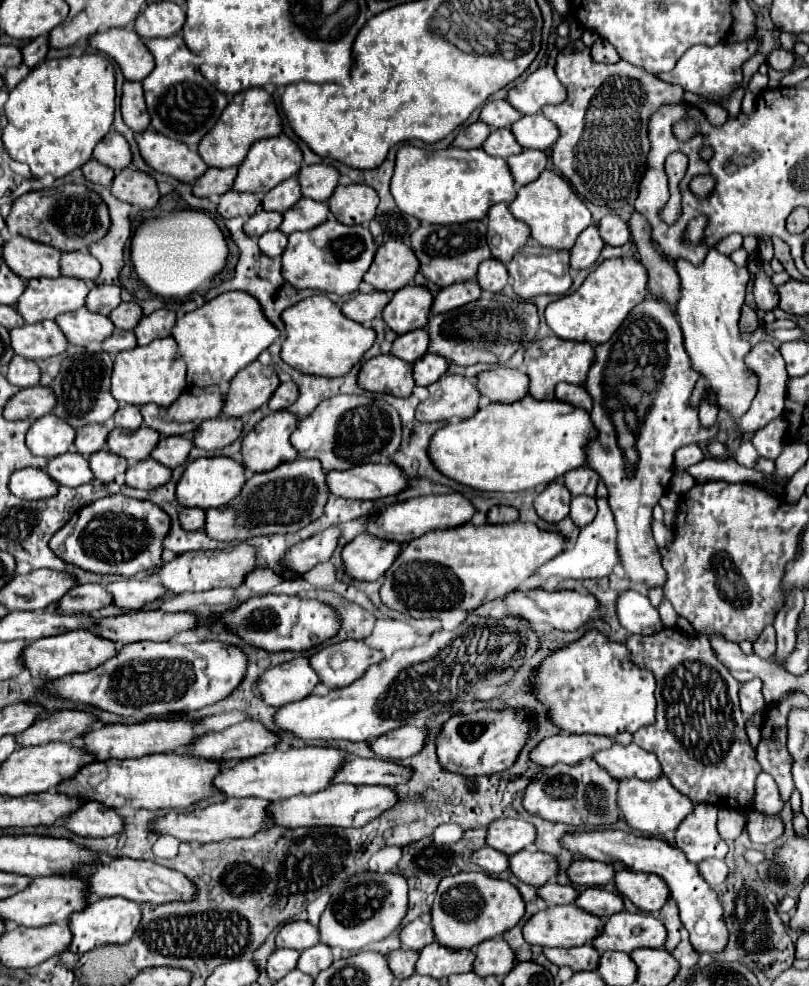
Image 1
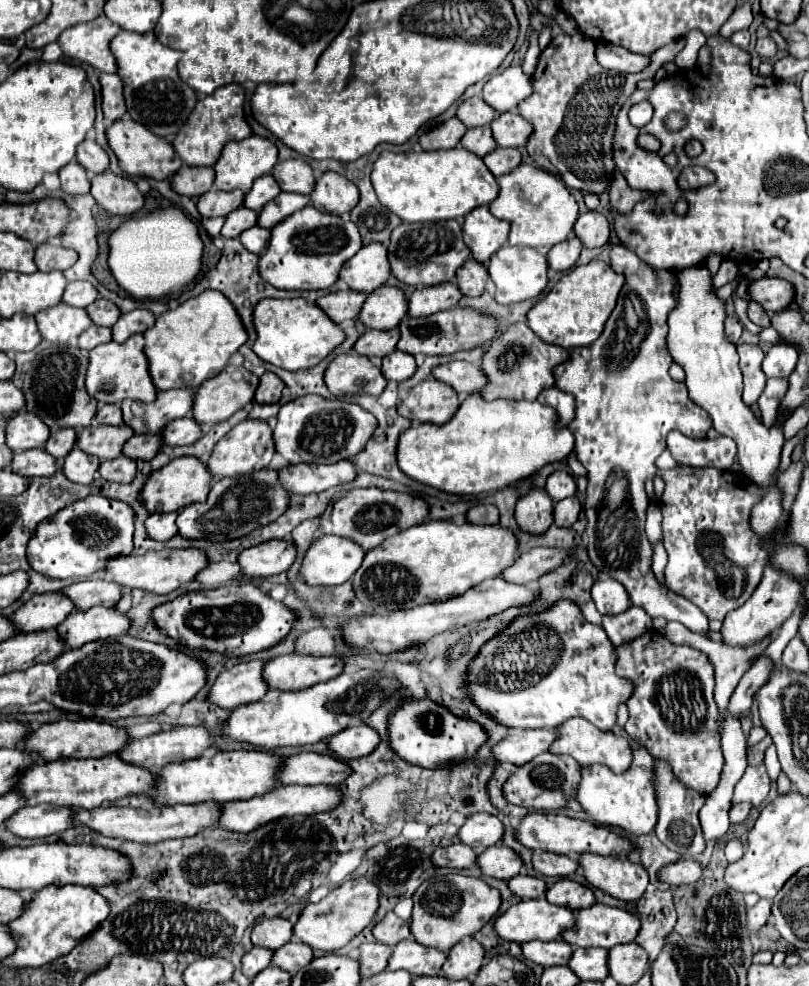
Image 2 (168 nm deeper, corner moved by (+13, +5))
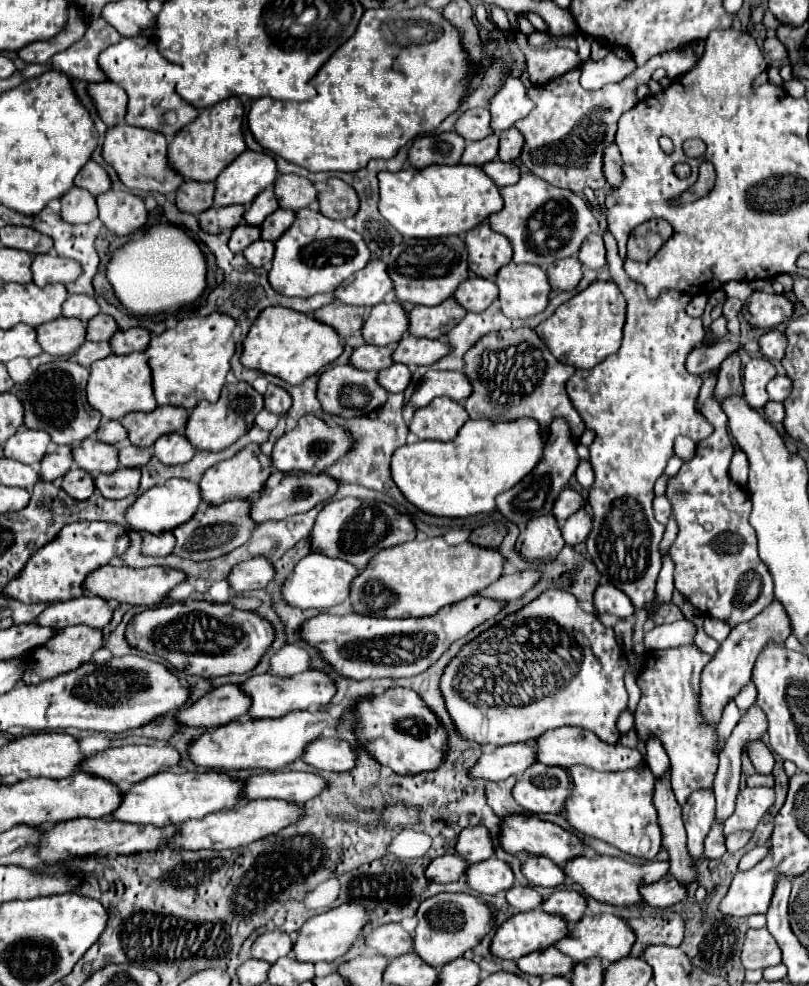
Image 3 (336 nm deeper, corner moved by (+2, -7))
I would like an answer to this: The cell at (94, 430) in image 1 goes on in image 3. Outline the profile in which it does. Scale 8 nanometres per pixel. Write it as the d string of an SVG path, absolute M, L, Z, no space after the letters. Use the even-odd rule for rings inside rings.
M53 447L41 461L41 479L53 481L57 477L63 477L73 467L73 455L71 447Z

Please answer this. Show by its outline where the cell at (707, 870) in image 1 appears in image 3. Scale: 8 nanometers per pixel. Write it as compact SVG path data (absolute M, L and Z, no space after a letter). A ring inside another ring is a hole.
M667 873L659 883L651 883L641 887L643 901L651 907L673 907L687 897L687 887L681 887L671 873Z

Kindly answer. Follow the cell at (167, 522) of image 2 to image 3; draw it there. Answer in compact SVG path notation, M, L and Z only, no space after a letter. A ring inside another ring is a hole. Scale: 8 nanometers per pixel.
M173 533L165 535L143 535L143 553L165 557L173 553Z

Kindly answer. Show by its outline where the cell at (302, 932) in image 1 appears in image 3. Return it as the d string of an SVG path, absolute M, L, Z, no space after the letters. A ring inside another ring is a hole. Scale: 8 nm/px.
M279 929L259 935L251 947L255 959L265 959L269 963L275 963L277 959L289 955L291 951L293 951L293 939Z

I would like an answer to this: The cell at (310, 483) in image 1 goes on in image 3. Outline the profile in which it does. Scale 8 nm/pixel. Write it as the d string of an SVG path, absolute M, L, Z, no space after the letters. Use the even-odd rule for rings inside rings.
M231 499L221 505L207 505L201 511L193 515L187 523L181 527L173 529L173 535L177 539L175 545L175 555L183 559L193 559L193 561L205 561L205 559L215 559L221 557L241 545L245 545L251 539L251 533L257 529L257 523L249 519L249 499Z

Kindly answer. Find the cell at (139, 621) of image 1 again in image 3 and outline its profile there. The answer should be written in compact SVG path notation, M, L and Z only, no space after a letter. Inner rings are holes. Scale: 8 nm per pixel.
M73 625L73 627L65 627L61 631L57 631L57 635L47 641L43 647L37 647L33 653L31 653L31 667L29 671L25 673L25 679L23 683L35 683L35 677L39 681L45 681L45 679L51 679L51 677L57 677L65 671L73 671L77 669L79 665L91 661L93 653L97 649L101 649L105 645L105 635L101 629L93 629L93 627L85 627L85 625Z

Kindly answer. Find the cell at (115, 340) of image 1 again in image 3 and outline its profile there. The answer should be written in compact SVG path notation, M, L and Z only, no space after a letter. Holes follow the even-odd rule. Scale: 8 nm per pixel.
M85 341L81 345L81 349L75 353L75 359L83 367L89 367L91 363L95 363L99 359L105 359L111 353L113 353L113 349L111 349L111 343L109 341Z

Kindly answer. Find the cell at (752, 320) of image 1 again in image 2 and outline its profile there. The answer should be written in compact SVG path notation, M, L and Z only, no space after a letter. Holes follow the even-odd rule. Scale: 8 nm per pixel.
M726 317L726 339L730 341L730 343L738 343L738 339L740 339L740 333L742 333L742 325L738 323L738 319L734 319L734 317Z

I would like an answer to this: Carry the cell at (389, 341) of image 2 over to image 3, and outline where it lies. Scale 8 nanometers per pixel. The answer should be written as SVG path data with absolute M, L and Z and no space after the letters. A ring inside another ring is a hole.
M363 345L357 347L351 355L351 365L363 371L381 371L393 365L393 347L377 347L377 345Z

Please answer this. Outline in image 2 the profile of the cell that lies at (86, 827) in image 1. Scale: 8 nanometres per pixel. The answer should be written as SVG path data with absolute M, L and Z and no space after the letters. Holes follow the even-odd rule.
M24 805L6 819L4 827L16 837L38 839L38 837L62 833L74 827L74 823L70 823L70 815L72 811L66 811L64 807L26 807Z

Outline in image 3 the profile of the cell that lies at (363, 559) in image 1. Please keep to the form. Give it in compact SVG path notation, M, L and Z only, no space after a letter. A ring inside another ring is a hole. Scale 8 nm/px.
M311 553L295 565L293 575L283 585L283 597L293 607L327 611L327 609L343 603L345 599L349 599L349 587L351 587L353 579L357 577L357 573L361 573L361 571L357 567L353 567L351 563L345 563L343 559L333 559L333 557L327 557L321 553Z

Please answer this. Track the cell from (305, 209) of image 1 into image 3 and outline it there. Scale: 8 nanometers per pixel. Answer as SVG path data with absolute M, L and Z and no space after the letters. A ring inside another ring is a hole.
M277 209L275 213L271 213L263 225L261 225L261 239L265 241L277 241L291 225L297 213L293 211L285 211L285 209Z

